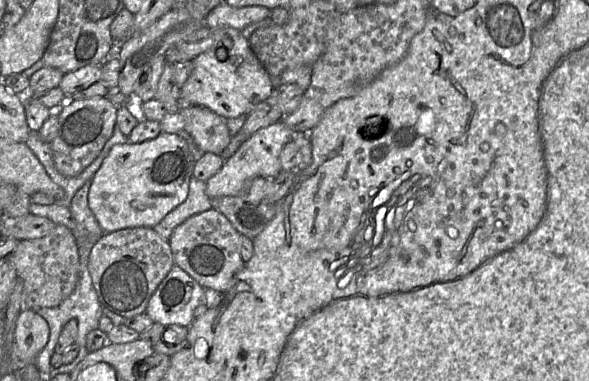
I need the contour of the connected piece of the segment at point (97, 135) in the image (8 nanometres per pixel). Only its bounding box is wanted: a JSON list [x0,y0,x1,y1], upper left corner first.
[50,97,117,176]

